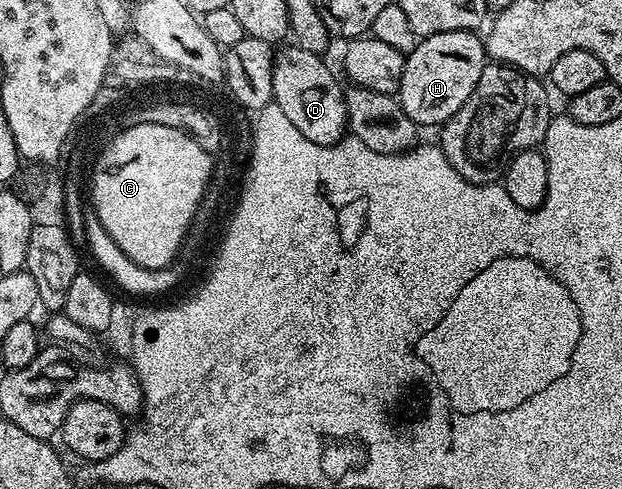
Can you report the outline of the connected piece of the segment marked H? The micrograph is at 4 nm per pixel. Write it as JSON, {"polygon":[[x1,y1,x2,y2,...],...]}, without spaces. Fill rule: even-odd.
{"polygon":[[449,31,425,36,416,49,406,55,404,73,396,98,404,113,417,125,430,127,441,125,472,97,480,73,484,73,488,62,486,45,481,34,472,31]]}

